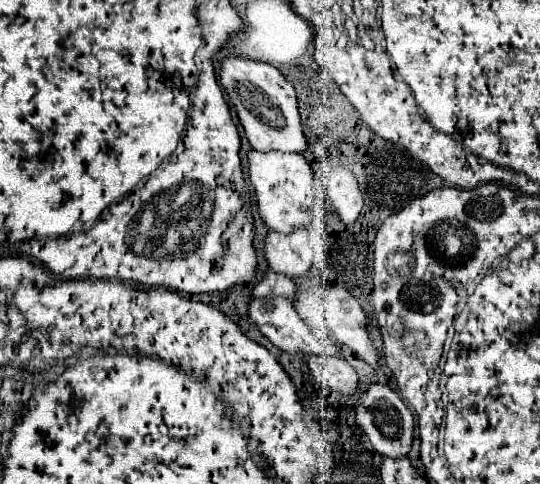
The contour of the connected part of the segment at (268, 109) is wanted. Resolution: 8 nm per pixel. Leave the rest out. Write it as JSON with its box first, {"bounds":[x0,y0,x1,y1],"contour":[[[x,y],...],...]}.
{"bounds":[221,56,307,152],"contour":[[[227,56],[221,60],[221,84],[231,100],[231,104],[237,110],[239,122],[249,138],[249,144],[259,150],[259,152],[269,152],[269,150],[283,150],[283,152],[303,152],[307,146],[307,140],[301,130],[301,118],[297,112],[297,98],[295,98],[295,88],[289,86],[289,82],[283,78],[279,70],[273,70],[271,64],[259,64],[253,60],[245,60],[241,56]]]}

